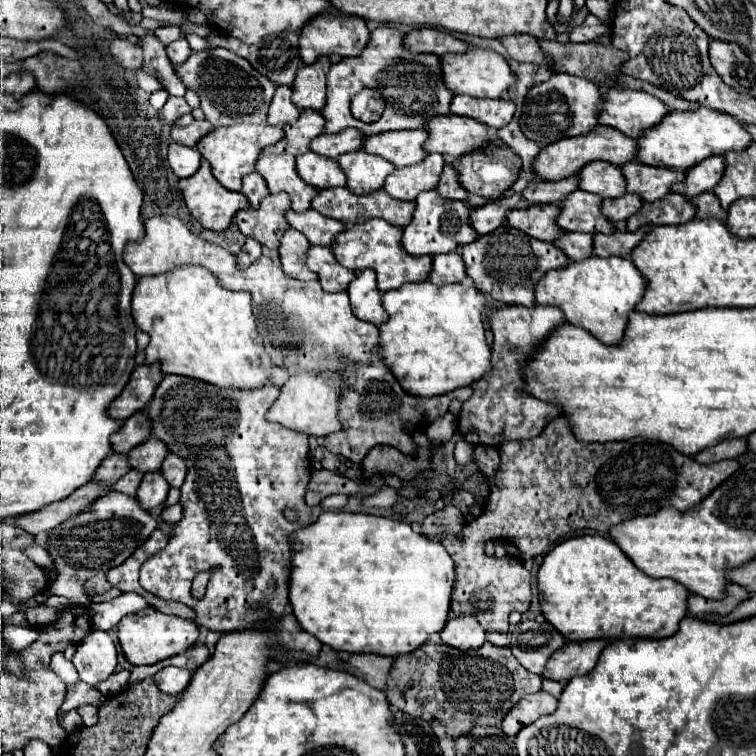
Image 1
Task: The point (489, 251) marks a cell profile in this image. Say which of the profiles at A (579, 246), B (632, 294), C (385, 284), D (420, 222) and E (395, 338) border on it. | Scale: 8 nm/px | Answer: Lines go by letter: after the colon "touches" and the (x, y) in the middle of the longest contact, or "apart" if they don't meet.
A: touches (562, 250)
B: touches (545, 275)
C: apart
D: touches (468, 243)
E: touches (477, 288)

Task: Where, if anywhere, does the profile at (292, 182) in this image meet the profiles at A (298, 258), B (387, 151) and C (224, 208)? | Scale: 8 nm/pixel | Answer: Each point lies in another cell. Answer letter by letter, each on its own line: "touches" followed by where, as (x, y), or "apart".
A: apart
B: apart
C: apart

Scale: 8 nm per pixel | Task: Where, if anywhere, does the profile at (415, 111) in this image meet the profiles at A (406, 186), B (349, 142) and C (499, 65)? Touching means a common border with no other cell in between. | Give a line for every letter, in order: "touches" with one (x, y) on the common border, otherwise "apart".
A: apart
B: touches (345, 128)
C: touches (443, 77)

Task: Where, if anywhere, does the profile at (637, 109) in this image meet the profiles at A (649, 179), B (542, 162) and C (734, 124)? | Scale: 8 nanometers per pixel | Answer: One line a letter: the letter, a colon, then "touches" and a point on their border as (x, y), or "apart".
A: apart
B: touches (618, 129)
C: touches (656, 125)

